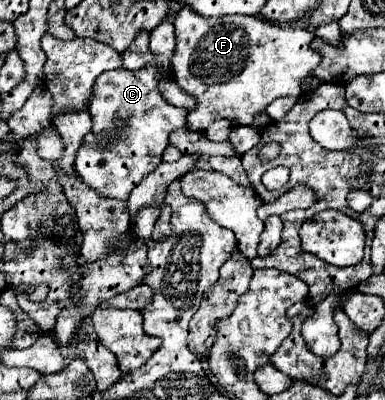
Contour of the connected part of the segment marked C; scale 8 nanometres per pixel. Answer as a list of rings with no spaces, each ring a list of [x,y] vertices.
[[[171,19],[153,29],[149,51],[153,53],[149,67],[139,71],[105,71],[95,81],[91,93],[89,111],[93,127],[83,137],[83,143],[75,153],[75,171],[103,197],[125,201],[131,195],[135,183],[139,183],[141,177],[149,175],[161,163],[161,153],[169,145],[169,133],[187,125],[187,109],[169,105],[157,89],[159,81],[173,79],[171,55],[175,51],[175,31]]]

